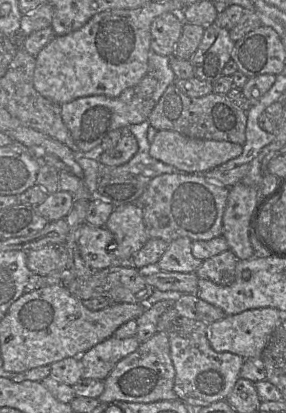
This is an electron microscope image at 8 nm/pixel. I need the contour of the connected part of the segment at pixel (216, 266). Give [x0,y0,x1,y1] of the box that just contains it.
[195,249,237,286]

